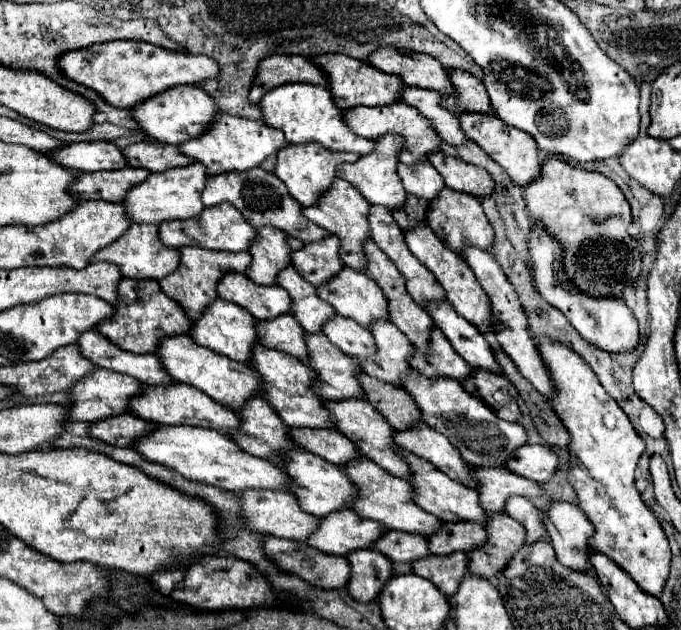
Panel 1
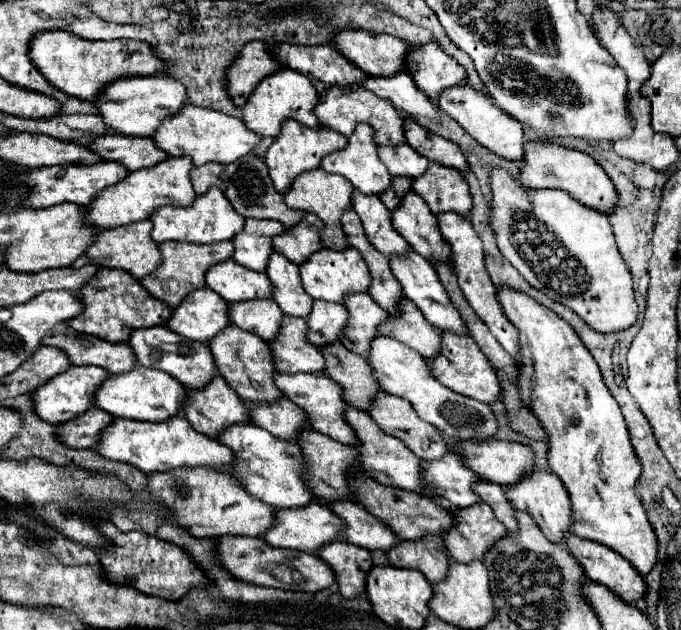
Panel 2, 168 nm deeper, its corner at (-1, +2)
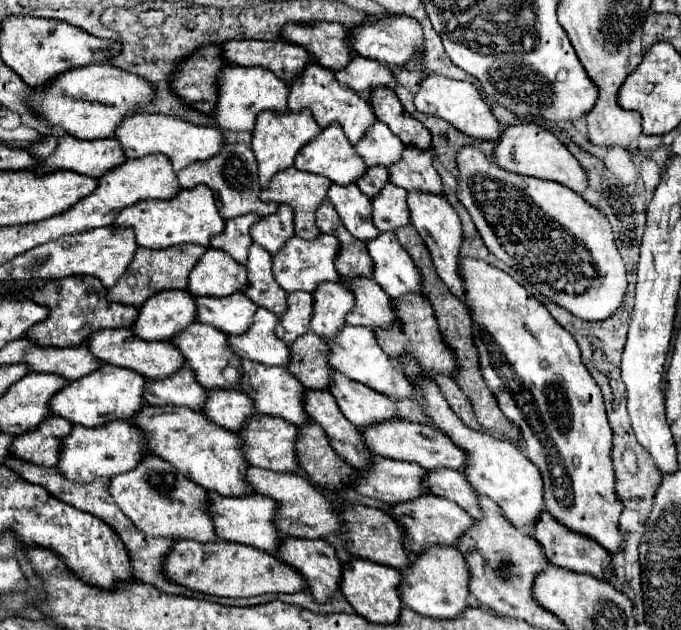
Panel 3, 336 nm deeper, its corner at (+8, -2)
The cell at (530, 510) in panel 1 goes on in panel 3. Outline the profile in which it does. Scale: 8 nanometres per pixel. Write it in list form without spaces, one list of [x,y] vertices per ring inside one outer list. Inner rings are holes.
[[[446,467],[430,469],[426,471],[424,485],[432,495],[458,503],[472,519],[482,519],[482,511],[478,511],[478,495],[472,487],[468,487],[466,477],[460,471]]]

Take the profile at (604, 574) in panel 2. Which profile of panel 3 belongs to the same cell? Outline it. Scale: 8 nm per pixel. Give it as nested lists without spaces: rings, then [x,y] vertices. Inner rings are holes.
[[[542,511],[540,517],[536,519],[532,537],[540,543],[540,547],[544,549],[544,555],[548,557],[548,561],[558,565],[558,567],[566,567],[566,569],[578,571],[578,573],[590,573],[590,575],[600,577],[600,579],[604,575],[604,569],[610,567],[610,555],[602,545],[598,545],[594,539],[590,539],[582,533],[576,533],[576,531],[568,529],[566,525],[558,523],[548,511]]]

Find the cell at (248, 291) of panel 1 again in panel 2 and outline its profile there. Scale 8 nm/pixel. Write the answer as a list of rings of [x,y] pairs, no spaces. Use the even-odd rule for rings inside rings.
[[[233,259],[217,263],[205,275],[207,287],[219,293],[227,303],[241,303],[251,299],[271,299],[273,285],[267,275],[247,271]]]

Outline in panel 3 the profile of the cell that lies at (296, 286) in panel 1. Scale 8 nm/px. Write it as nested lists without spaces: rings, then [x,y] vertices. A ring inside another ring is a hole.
[[[258,243],[250,245],[248,261],[246,261],[248,285],[242,289],[242,293],[258,307],[282,315],[282,311],[286,311],[286,291],[282,291],[276,279],[272,279],[270,257],[272,255]]]

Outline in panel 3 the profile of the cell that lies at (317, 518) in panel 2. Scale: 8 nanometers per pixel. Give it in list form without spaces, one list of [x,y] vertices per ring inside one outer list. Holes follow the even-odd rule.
[[[208,491],[208,501],[210,501],[210,515],[214,521],[214,533],[218,533],[218,539],[250,545],[250,547],[270,551],[270,553],[276,551],[280,543],[280,535],[272,521],[274,511],[276,511],[274,501],[266,499],[264,495],[256,495],[256,493],[240,495],[240,497],[224,497],[216,491]]]

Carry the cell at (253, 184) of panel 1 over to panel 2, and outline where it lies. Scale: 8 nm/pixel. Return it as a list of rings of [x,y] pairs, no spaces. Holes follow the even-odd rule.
[[[253,153],[229,163],[229,165],[221,165],[221,163],[207,163],[203,167],[195,167],[191,171],[191,183],[197,195],[205,195],[211,187],[217,187],[225,193],[225,197],[231,201],[231,205],[235,207],[235,211],[239,215],[247,217],[255,217],[255,219],[275,219],[279,223],[283,223],[283,227],[295,227],[297,223],[301,223],[305,219],[303,211],[295,211],[289,209],[283,201],[283,195],[275,191],[271,177],[269,177],[269,169],[265,165],[263,159],[255,157]]]

